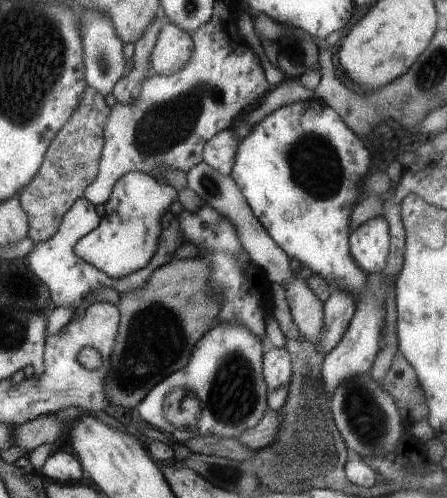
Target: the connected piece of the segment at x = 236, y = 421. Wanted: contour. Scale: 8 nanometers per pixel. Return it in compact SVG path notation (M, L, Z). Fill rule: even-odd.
M216 322L194 347L189 363L161 380L145 400L138 404L144 424L161 432L172 434L179 443L196 436L216 435L222 438L240 438L248 428L254 428L264 418L269 406L268 388L264 376L265 353L262 340L242 324ZM174 388L184 388L200 400L202 418L194 430L178 430L166 418L162 404Z

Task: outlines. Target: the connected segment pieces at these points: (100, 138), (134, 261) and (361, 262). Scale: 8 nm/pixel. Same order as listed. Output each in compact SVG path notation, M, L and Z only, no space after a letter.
M94 87L88 88L80 108L74 112L73 118L62 128L47 152L38 176L21 192L21 201L30 214L30 237L36 242L44 243L58 234L66 214L78 200L85 197L87 188L98 178L106 146L106 127L112 115L113 108L110 108L106 95Z
M128 172L118 182L113 198L105 204L106 214L101 226L78 242L76 248L78 256L100 268L106 275L117 279L144 268L146 264L150 264L150 260L156 254L162 227L166 216L169 214L168 208L176 198L178 198L178 192L172 185L157 181L152 175L143 172Z
M384 217L366 220L349 236L350 252L358 266L367 274L382 272L389 259L392 233Z

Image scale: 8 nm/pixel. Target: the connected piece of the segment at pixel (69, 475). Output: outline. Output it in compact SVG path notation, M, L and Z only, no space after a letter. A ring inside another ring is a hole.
M55 451L46 461L42 473L58 480L58 482L82 482L84 480L84 468L82 462L76 455L70 452Z

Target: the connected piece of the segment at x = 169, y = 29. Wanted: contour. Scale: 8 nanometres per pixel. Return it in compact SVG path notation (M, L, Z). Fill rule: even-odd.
M167 21L158 33L150 55L153 74L168 76L184 68L194 52L193 36L173 22Z

